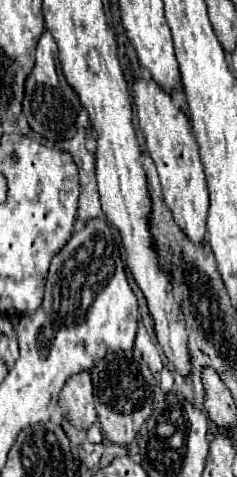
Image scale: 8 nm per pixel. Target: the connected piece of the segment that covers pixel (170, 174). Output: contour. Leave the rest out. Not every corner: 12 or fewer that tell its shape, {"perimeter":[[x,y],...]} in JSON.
{"perimeter":[[156,81],[132,83],[166,207],[200,245],[208,187],[192,125]]}

